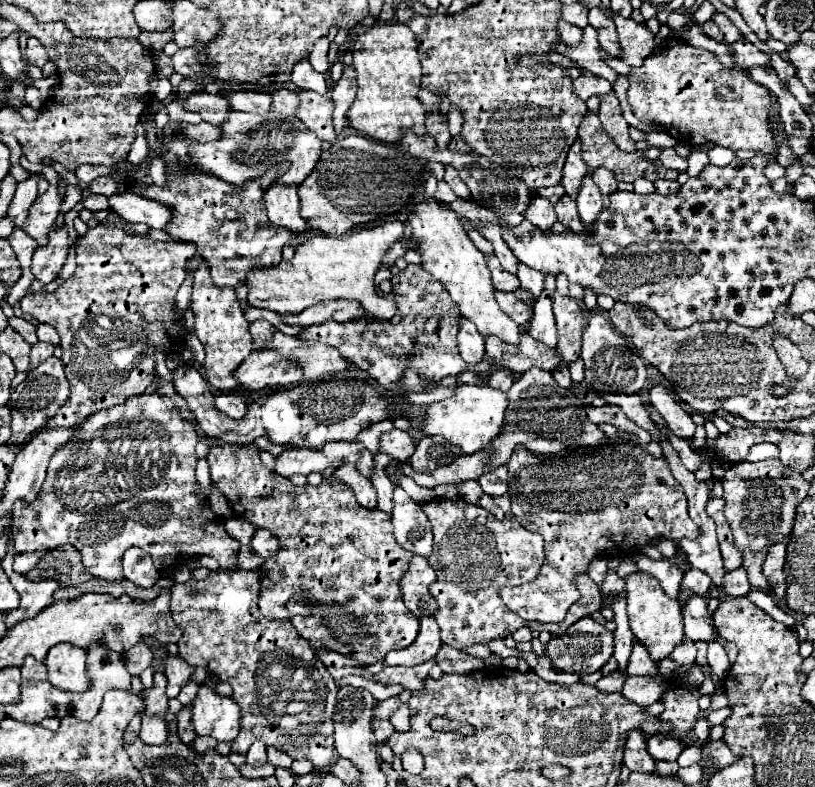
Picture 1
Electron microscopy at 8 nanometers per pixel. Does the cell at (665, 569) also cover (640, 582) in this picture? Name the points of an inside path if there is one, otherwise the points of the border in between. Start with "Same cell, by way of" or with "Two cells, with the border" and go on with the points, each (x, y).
Two cells, with the border (639, 570), (657, 579), (663, 591), (669, 597), (673, 599), (678, 598)

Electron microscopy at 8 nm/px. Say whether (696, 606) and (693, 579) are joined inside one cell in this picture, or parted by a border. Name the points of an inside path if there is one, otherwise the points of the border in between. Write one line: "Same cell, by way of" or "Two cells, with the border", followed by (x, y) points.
Two cells, with the border (682, 610), (685, 608), (686, 600), (689, 600), (689, 597), (692, 597), (692, 595), (705, 597)

